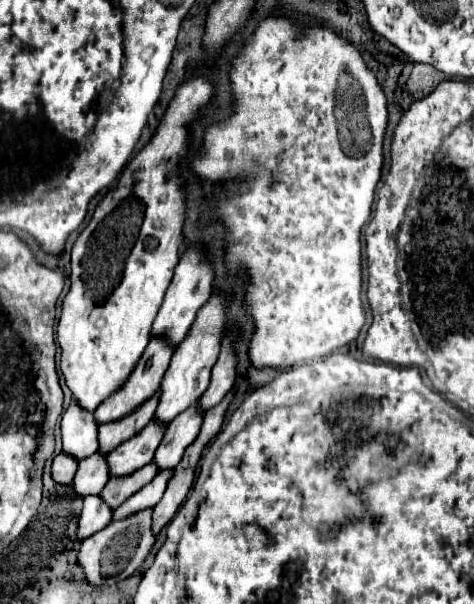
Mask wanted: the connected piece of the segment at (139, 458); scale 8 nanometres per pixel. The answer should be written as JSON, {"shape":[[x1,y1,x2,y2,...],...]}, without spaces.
{"shape":[[151,419,137,435,123,441,113,453,109,453,111,475,129,475,147,465,153,459,165,429,167,427,157,423,157,419]]}

